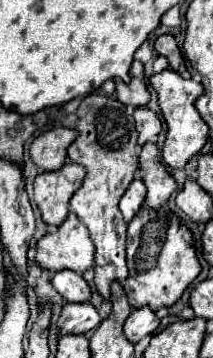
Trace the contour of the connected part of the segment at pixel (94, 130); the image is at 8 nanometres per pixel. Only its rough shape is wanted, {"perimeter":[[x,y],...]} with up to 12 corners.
{"perimeter":[[102,93],[54,127],[78,131],[70,199],[96,247],[94,285],[128,277],[118,201],[138,169],[132,113]]}

